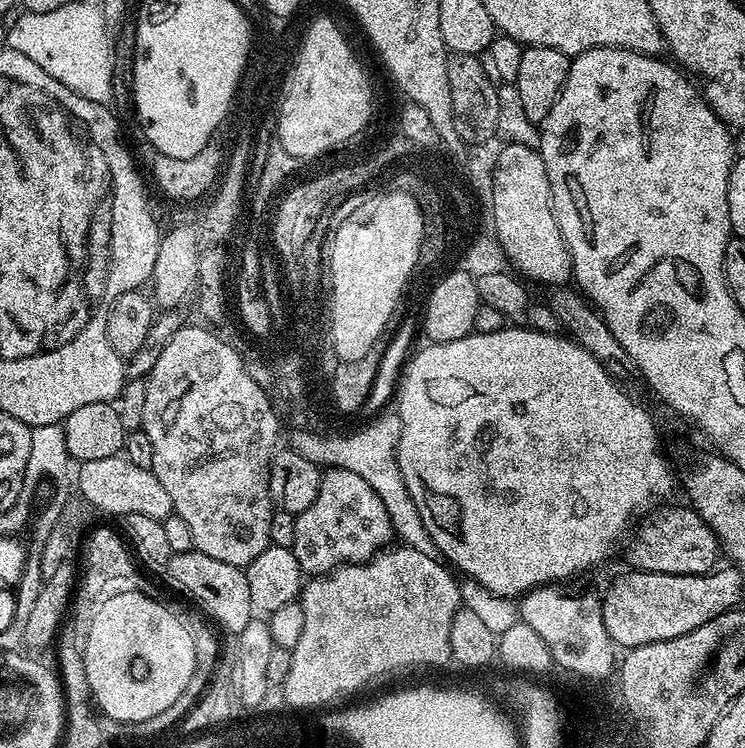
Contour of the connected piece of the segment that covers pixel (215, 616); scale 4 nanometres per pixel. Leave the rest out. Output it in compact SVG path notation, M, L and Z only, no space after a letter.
M173 552L170 562L166 562L162 579L176 592L189 596L209 621L217 620L228 634L235 634L254 618L250 590L246 587L246 574L238 566L230 566L230 562L218 562L218 558L210 558L210 554L191 552Z

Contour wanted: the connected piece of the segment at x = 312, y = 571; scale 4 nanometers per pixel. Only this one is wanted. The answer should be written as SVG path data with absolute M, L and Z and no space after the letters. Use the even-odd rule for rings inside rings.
M325 467L320 478L318 496L296 517L291 549L294 558L298 558L298 566L309 577L327 576L343 564L362 564L365 560L372 559L377 552L384 551L394 540L390 514L386 514L384 502L385 500L378 498L378 494L374 494L374 486L364 481L355 469Z

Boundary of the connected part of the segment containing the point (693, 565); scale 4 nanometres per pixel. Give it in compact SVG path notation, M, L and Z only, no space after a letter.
M683 507L664 508L661 512L649 511L639 521L640 529L639 524L635 529L636 541L628 548L628 560L632 563L629 565L635 571L702 576L717 567L716 559L722 556L720 539L716 537L712 527L692 511L691 507Z

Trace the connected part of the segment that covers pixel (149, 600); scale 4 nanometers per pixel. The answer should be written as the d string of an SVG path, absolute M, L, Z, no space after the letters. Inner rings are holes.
M137 590L126 594L114 594L114 598L110 598L110 602L102 602L102 606L98 606L98 610L92 614L88 636L84 640L84 669L86 670L88 689L92 692L92 699L103 715L109 716L112 720L119 720L121 725L124 726L128 726L128 724L143 725L145 722L153 721L155 716L160 715L162 711L170 710L170 706L174 706L178 694L182 694L182 690L186 690L186 686L196 669L194 638L192 637L191 627L187 623L183 624L166 605L159 604L154 597L143 596L142 593L143 591Z

